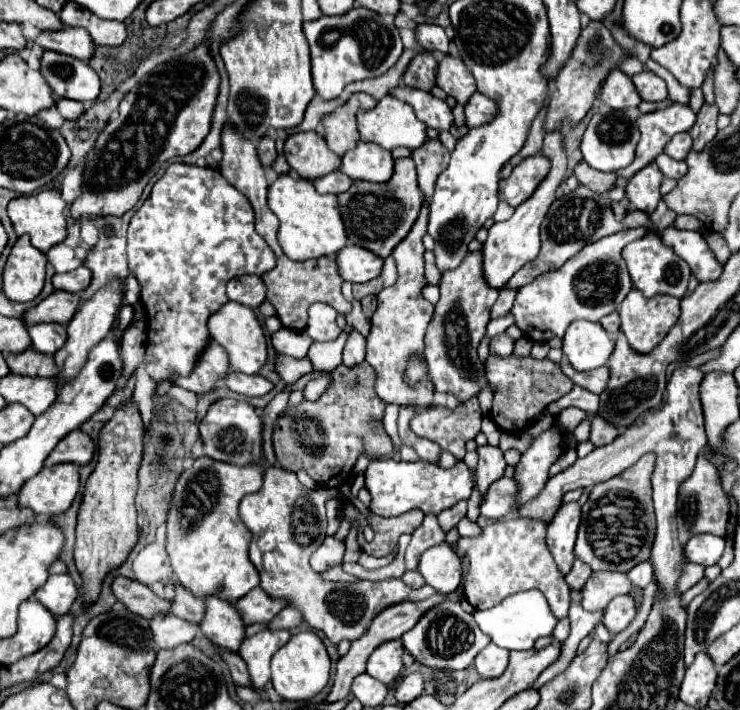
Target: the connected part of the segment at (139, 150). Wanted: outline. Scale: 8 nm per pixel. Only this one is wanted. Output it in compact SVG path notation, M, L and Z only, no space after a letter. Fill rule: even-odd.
M207 43L197 45L189 53L173 61L167 61L165 65L159 65L153 73L145 75L121 101L117 113L99 133L95 143L95 153L93 157L89 157L83 171L85 177L83 193L71 205L71 217L75 221L81 221L83 217L107 217L107 215L121 217L127 211L131 211L137 205L149 179L159 171L159 167L165 161L169 161L171 157L189 155L203 143L203 139L211 129L211 119L217 105L217 89L219 89L219 73Z

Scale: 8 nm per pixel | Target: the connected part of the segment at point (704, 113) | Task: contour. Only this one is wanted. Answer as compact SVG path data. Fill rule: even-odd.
M705 103L701 107L701 111L697 113L697 121L695 125L689 129L689 135L693 137L693 151L701 151L705 149L705 145L715 137L717 133L717 105L709 105Z

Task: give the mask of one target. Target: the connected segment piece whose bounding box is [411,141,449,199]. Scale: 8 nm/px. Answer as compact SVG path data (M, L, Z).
M427 141L421 149L413 151L413 157L411 159L417 165L419 187L425 193L425 197L431 199L437 177L449 165L449 151L441 145L441 141Z

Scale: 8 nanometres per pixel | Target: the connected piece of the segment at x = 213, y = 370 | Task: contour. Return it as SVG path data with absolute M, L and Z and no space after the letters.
M209 341L209 347L197 361L193 373L189 377L177 377L175 385L203 395L215 389L215 383L225 379L225 373L229 373L229 357L217 341Z

